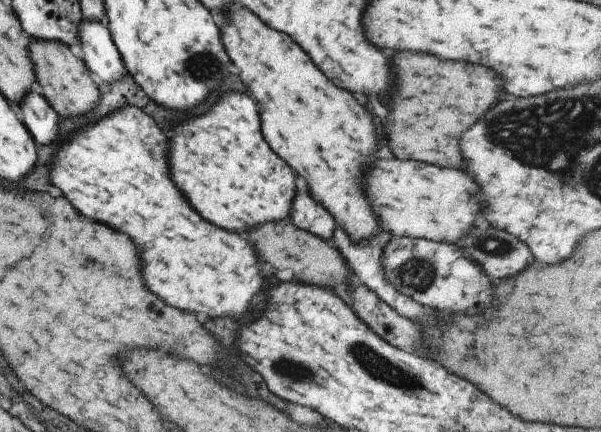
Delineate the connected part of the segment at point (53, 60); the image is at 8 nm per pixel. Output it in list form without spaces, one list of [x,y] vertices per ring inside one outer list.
[[[33,40],[29,45],[29,60],[33,62],[35,81],[41,88],[41,96],[61,118],[81,116],[93,112],[99,104],[97,81],[76,52],[61,42]]]

